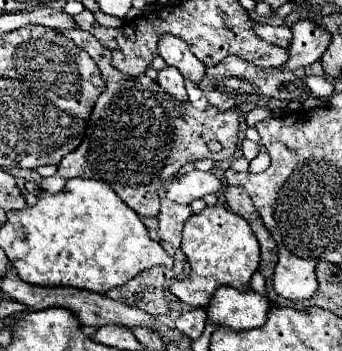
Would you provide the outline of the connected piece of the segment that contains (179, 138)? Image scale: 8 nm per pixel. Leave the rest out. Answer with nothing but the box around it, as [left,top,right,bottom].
[37,29,239,217]

